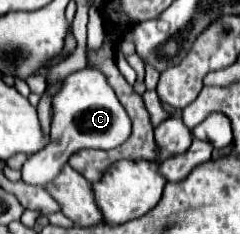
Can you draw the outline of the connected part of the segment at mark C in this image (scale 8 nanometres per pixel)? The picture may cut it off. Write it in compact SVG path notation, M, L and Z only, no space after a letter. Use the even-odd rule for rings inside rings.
M82 69L66 77L60 93L54 97L54 113L52 113L52 131L50 135L54 141L42 149L42 153L34 153L34 157L28 157L22 165L22 179L32 185L44 185L52 181L62 165L66 165L68 157L80 149L92 147L92 149L114 149L120 143L124 143L130 137L130 119L116 99L112 87L108 85L106 77L94 69Z

